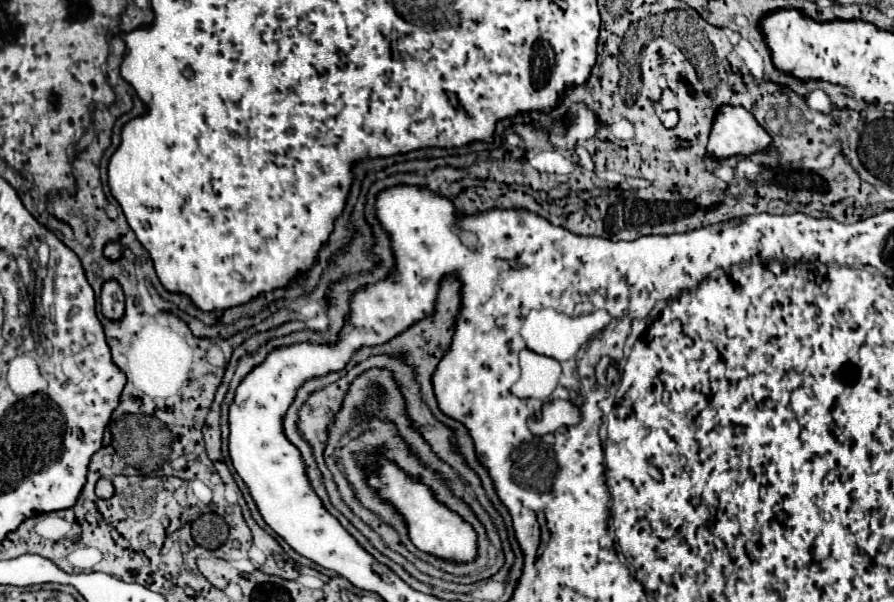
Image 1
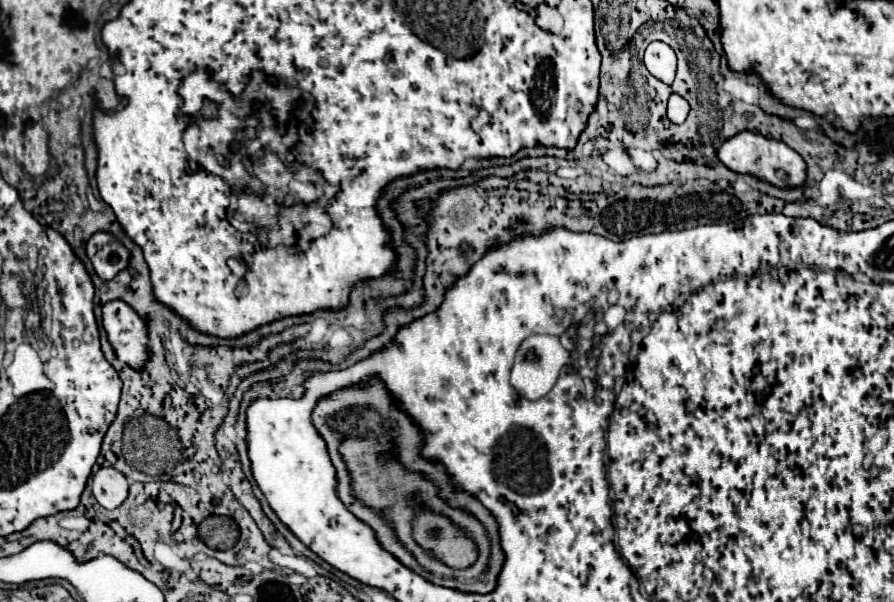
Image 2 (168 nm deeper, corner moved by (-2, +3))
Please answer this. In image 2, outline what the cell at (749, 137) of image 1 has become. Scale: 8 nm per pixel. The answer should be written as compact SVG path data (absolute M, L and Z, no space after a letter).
M742 130L742 132L730 136L728 140L724 140L720 144L720 148L716 150L716 156L726 168L740 172L740 174L758 176L780 188L800 186L806 180L806 164L798 152L794 152L782 140L772 140L768 136L762 136L762 134L756 134L750 130Z

